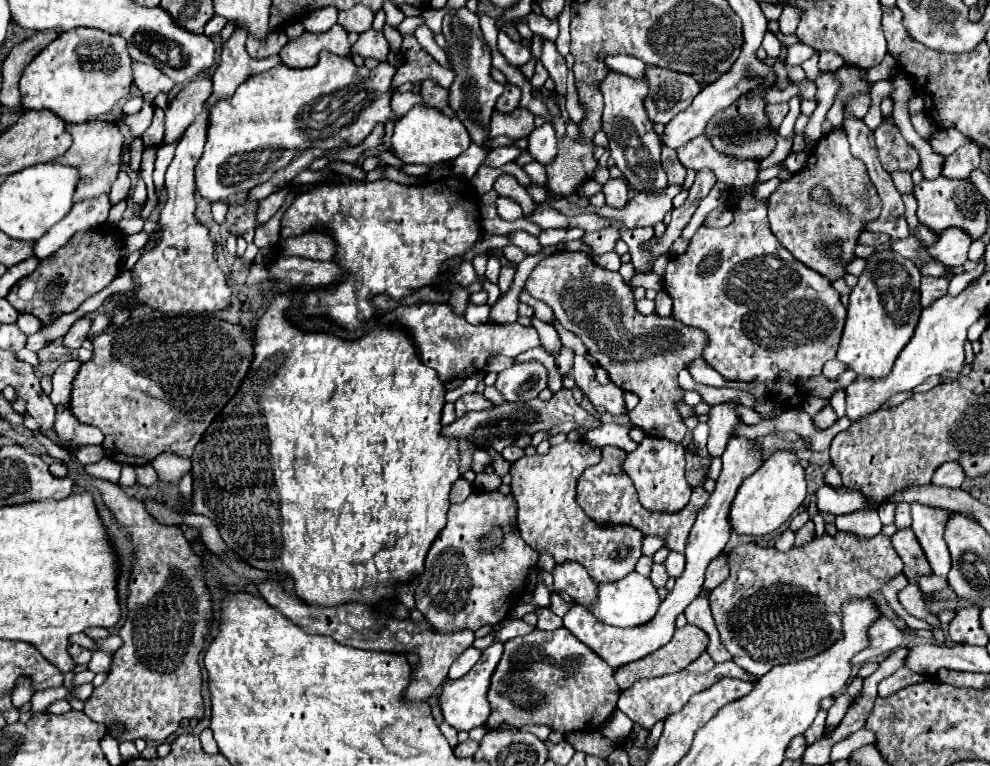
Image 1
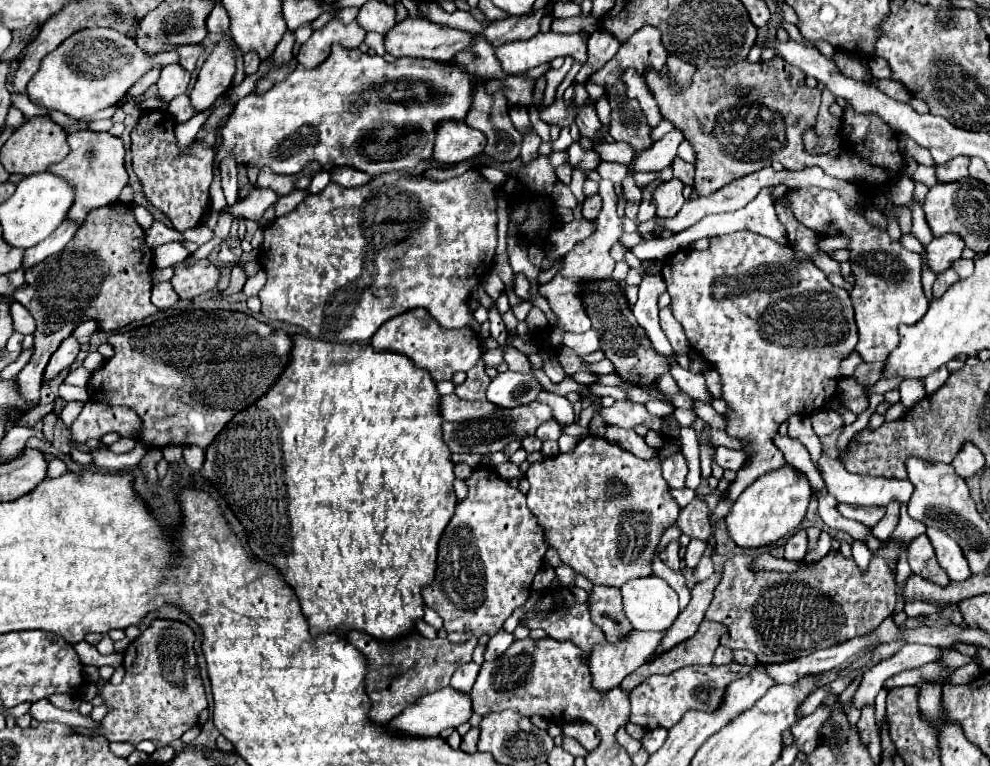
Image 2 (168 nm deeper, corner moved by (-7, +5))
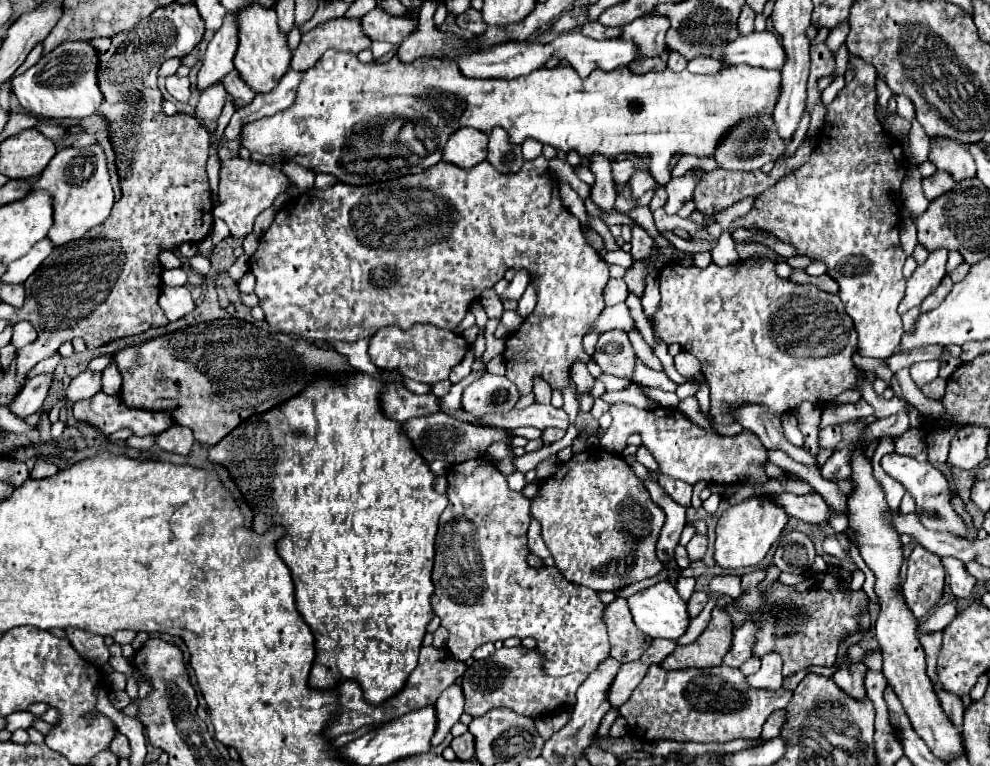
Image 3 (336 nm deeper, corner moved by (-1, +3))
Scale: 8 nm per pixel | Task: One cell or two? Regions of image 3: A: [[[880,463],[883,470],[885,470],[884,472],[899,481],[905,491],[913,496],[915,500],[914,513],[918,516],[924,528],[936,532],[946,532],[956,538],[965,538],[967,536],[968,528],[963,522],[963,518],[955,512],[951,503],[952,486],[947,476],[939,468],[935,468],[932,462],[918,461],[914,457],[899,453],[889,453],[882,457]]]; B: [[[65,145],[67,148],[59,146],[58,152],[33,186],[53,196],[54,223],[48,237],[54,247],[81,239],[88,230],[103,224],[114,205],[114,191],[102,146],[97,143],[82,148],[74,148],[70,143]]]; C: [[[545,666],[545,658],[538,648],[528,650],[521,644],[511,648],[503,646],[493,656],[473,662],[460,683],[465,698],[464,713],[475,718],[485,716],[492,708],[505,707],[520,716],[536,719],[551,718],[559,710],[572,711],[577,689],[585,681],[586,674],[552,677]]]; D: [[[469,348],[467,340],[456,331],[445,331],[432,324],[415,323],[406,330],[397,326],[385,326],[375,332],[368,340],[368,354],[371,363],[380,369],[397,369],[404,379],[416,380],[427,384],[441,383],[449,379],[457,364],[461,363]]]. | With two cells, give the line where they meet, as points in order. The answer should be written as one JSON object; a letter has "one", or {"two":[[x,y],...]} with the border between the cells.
{"A":"one","B":"one","C":"one","D":"one"}

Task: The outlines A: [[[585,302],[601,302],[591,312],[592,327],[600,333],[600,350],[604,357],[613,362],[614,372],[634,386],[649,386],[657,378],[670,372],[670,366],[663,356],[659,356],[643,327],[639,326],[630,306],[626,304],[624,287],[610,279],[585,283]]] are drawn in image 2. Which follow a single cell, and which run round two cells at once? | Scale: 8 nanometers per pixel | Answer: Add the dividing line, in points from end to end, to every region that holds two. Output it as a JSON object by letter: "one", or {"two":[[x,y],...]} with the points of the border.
{"A":"one"}

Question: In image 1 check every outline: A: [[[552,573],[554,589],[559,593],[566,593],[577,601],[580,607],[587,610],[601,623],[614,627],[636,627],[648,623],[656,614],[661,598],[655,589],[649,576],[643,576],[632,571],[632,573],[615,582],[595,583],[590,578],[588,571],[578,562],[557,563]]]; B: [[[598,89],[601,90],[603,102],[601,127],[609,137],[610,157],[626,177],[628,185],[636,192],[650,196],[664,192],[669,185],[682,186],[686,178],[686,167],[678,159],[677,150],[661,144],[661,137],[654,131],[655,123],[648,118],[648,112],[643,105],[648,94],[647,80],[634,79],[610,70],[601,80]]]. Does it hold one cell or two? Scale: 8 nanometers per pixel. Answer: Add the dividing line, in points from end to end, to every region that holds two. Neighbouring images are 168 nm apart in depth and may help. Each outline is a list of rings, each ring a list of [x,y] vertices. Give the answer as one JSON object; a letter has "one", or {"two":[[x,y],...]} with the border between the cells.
{"A":{"two":[[597,584],[596,596],[586,607]]},"B":{"two":[[662,145],[660,147],[660,161],[669,184]]}}

